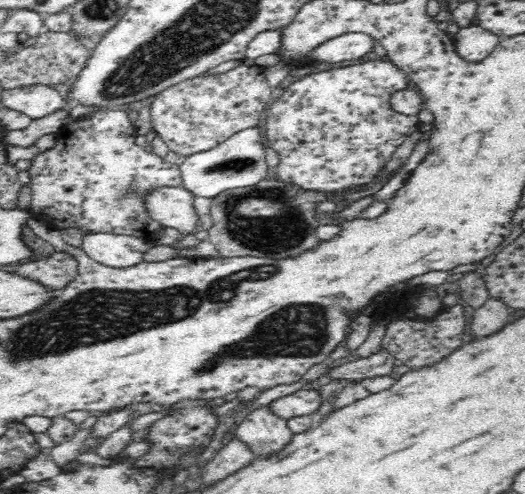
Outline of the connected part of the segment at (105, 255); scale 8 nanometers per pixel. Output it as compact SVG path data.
M94 234L83 238L81 249L95 262L116 269L126 269L145 262L152 240L127 235Z

